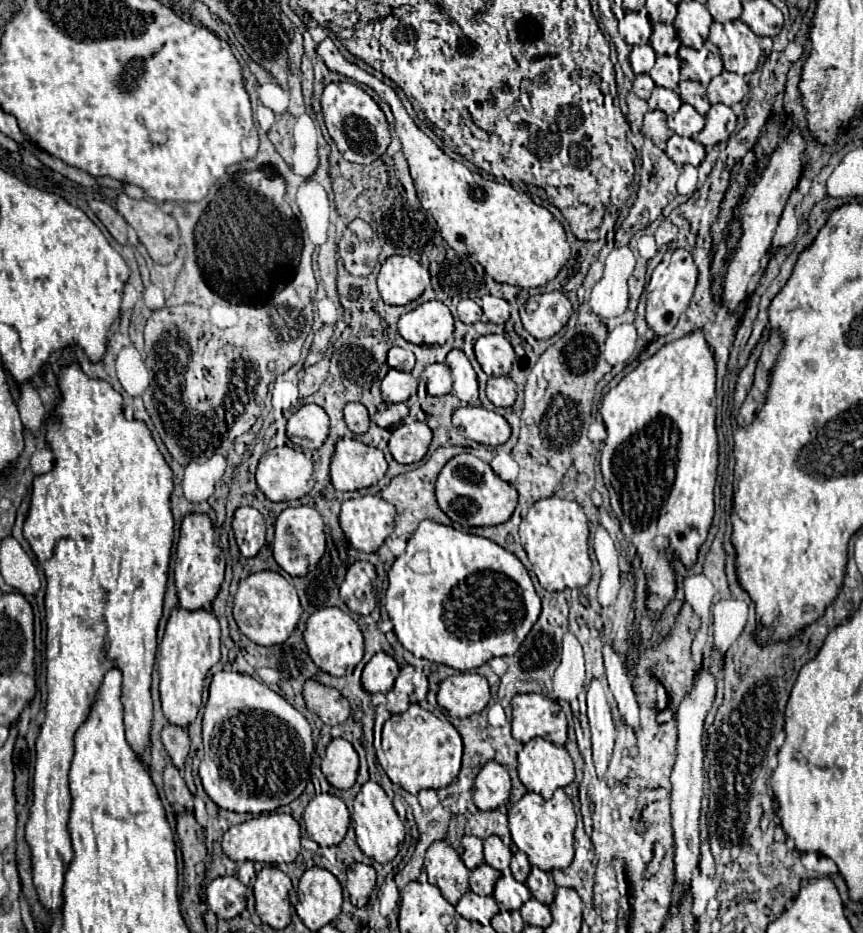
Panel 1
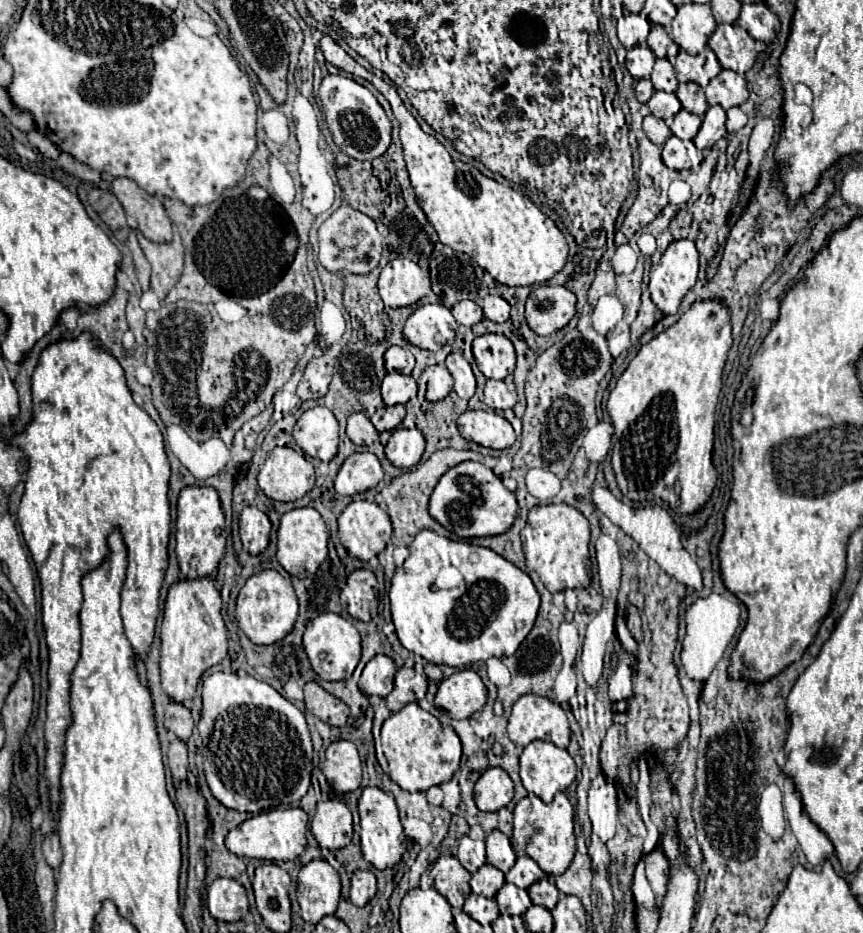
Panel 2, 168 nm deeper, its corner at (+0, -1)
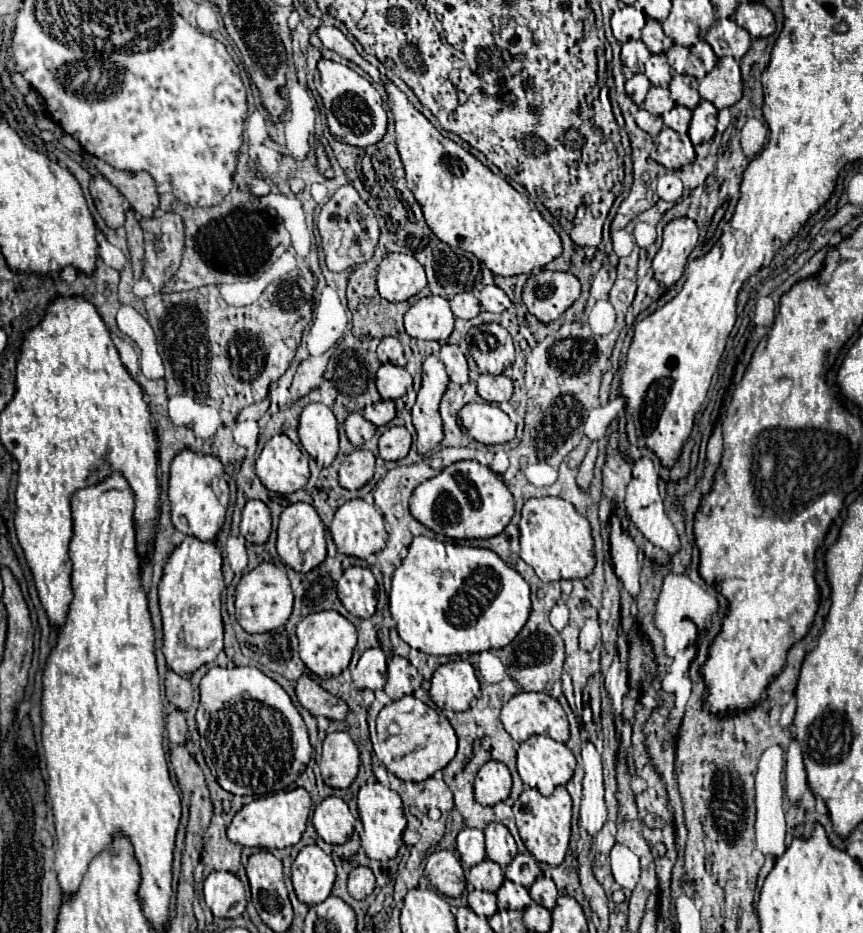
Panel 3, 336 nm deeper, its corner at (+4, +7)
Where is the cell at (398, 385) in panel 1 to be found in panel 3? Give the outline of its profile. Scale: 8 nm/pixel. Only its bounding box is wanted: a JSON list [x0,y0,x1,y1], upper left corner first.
[376,363,412,399]

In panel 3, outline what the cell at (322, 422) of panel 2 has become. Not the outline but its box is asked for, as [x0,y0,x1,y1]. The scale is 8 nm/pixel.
[298,403,338,467]

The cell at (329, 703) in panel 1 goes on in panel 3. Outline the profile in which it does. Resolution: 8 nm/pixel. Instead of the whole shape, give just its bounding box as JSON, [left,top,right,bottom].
[296,675,348,721]

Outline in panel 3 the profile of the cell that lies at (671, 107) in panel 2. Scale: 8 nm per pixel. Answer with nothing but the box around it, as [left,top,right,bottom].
[644,87,674,115]

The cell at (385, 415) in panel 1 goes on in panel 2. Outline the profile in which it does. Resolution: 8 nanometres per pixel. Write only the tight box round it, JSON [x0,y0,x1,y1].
[370,405,406,433]

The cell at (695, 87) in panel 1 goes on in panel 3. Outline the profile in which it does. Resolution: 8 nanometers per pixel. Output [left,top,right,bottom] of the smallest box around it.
[668,75,700,109]

